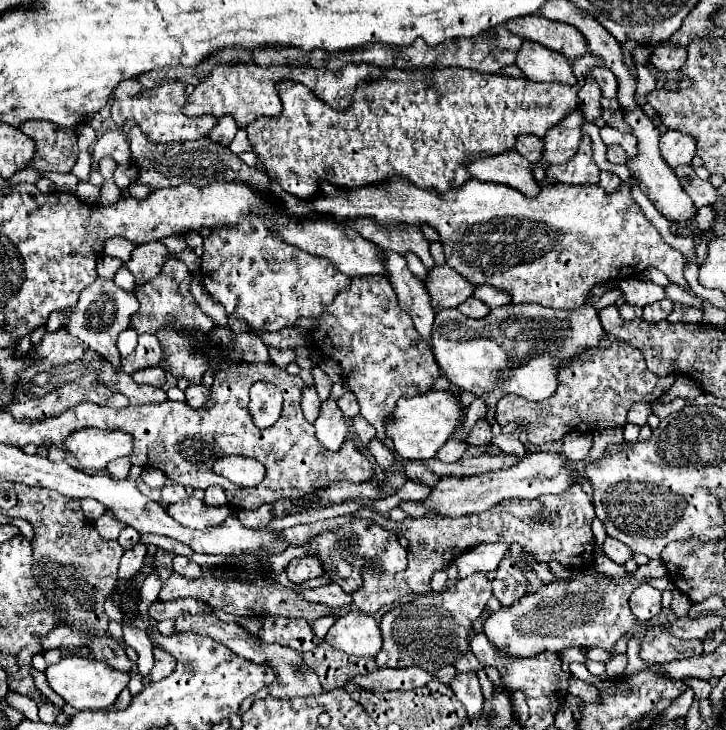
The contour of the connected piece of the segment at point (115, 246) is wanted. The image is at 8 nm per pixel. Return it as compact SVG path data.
M114 237L114 239L108 239L106 245L104 245L104 255L110 255L110 257L118 257L122 261L128 261L130 259L130 253L134 251L134 243L130 243L128 239L122 239L122 237Z

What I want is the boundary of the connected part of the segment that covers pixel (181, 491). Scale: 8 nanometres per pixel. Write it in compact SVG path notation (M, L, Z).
M166 485L166 487L162 487L162 501L166 505L176 503L176 501L180 501L184 497L188 497L188 495L186 495L186 489L182 485Z

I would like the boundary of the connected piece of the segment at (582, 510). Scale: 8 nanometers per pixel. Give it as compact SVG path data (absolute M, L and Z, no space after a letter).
M572 485L566 489L566 493L554 495L542 495L536 499L510 499L500 501L494 505L494 509L488 509L486 513L474 513L466 517L442 517L430 513L430 517L406 517L402 523L396 523L392 519L386 519L382 513L376 513L370 507L362 507L354 515L344 515L336 519L324 519L310 525L296 525L290 529L280 531L286 543L290 545L302 545L306 543L312 533L326 533L336 531L344 523L352 519L368 519L378 521L378 525L384 525L384 529L394 531L408 539L408 569L404 573L372 573L370 569L362 571L362 587L352 593L352 599L356 607L362 613L374 615L384 607L394 605L394 601L406 597L406 595L426 595L430 593L430 579L434 571L442 571L446 565L450 565L458 555L472 549L478 543L484 541L506 541L506 543L518 543L526 547L540 563L558 561L564 567L578 569L586 563L594 561L594 535L592 535L592 519L594 519L594 507L590 497L584 493L580 485Z

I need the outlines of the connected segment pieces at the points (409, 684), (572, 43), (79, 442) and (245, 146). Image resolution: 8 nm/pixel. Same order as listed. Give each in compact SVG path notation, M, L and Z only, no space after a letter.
M406 667L406 669L378 669L368 673L366 677L356 677L354 683L358 689L366 691L408 691L414 687L422 687L432 679L432 675L420 667Z
M526 15L526 17L516 17L514 21L508 21L506 27L522 39L536 41L552 51L562 53L568 61L578 59L588 51L588 43L584 35L568 23L550 21L538 15Z
M94 427L78 429L64 439L66 451L86 469L104 469L110 461L126 457L132 449L132 437L118 431L100 431Z
M240 129L240 131L236 133L236 137L232 139L232 143L230 143L228 147L230 147L230 151L232 151L232 153L236 153L236 155L252 149L252 145L250 145L250 141L248 141L248 137L246 137L246 131L244 131L244 129Z

